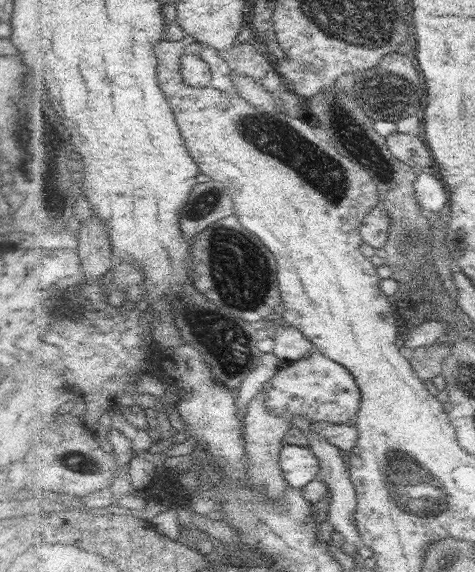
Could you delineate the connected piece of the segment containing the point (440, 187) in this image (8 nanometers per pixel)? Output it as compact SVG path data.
M438 172L421 174L416 182L418 200L425 212L442 212L450 202L450 194Z

